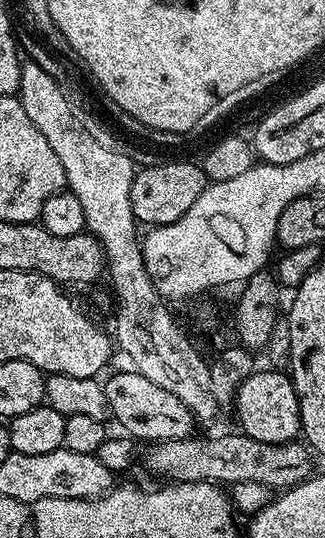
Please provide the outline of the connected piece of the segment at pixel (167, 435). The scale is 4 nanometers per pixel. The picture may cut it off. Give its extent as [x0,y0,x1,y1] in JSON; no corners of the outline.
[103,371,194,444]

